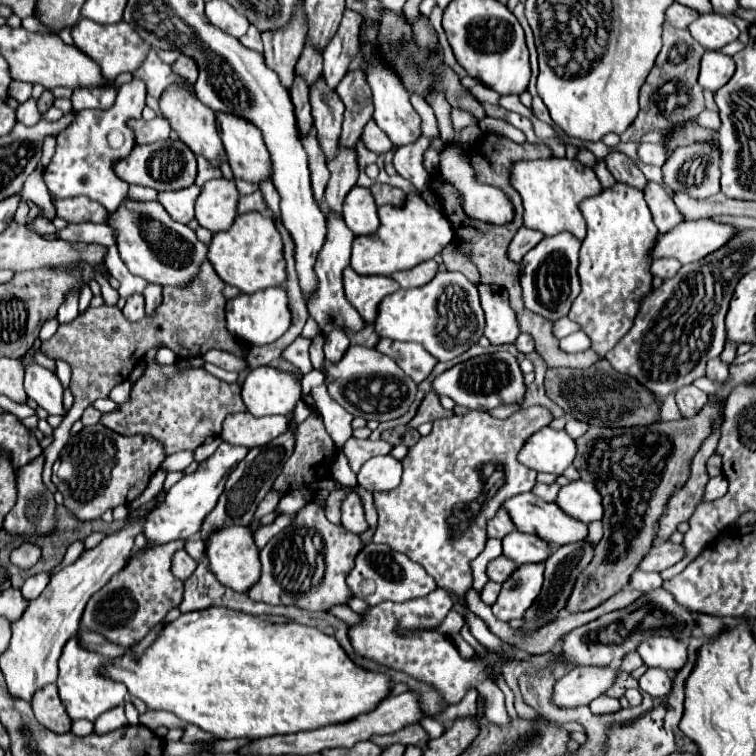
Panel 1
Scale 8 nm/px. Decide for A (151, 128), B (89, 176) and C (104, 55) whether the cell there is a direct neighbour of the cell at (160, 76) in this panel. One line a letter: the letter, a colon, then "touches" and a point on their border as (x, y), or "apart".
A: apart
B: touches (142, 80)
C: touches (142, 62)

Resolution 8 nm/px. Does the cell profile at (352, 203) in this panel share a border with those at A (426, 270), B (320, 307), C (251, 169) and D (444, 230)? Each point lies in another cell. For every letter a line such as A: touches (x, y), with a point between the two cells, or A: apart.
A: apart
B: touches (348, 226)
C: apart
D: touches (377, 227)

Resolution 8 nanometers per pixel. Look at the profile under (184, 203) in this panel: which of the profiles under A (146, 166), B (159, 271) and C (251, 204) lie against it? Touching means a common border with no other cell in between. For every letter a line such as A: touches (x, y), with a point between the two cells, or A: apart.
A: touches (177, 189)
B: touches (169, 213)
C: apart

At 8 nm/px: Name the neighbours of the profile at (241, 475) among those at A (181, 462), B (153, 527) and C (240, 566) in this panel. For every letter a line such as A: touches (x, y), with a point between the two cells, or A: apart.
A: apart
B: touches (221, 492)
C: touches (224, 529)

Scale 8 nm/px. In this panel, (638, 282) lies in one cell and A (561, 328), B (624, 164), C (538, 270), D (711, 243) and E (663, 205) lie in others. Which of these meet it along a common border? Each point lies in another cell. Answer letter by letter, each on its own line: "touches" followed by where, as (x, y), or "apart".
A: touches (574, 321)
B: touches (630, 186)
C: touches (578, 279)
D: touches (653, 248)
E: touches (650, 213)

